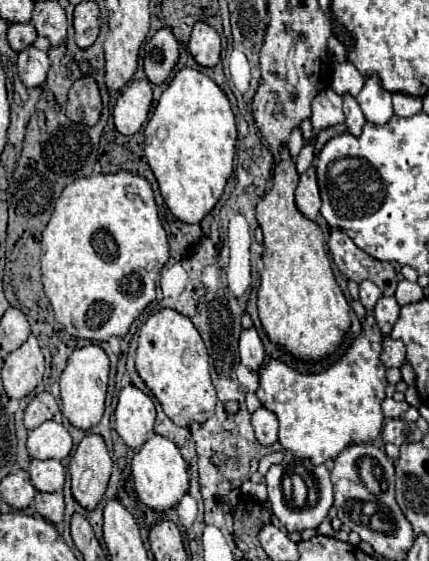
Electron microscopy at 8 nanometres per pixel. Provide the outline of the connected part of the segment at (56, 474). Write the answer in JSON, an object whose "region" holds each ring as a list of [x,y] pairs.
{"region":[[[32,460],[28,474],[38,492],[62,492],[64,468],[58,460]]]}

